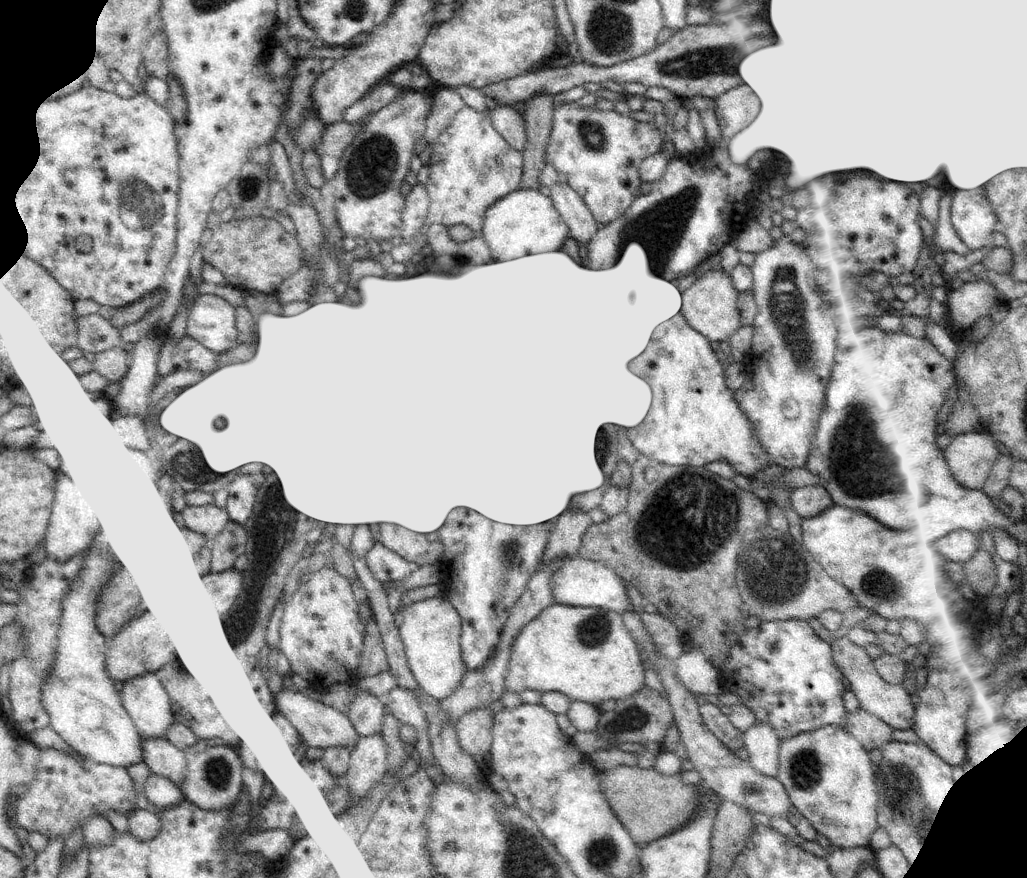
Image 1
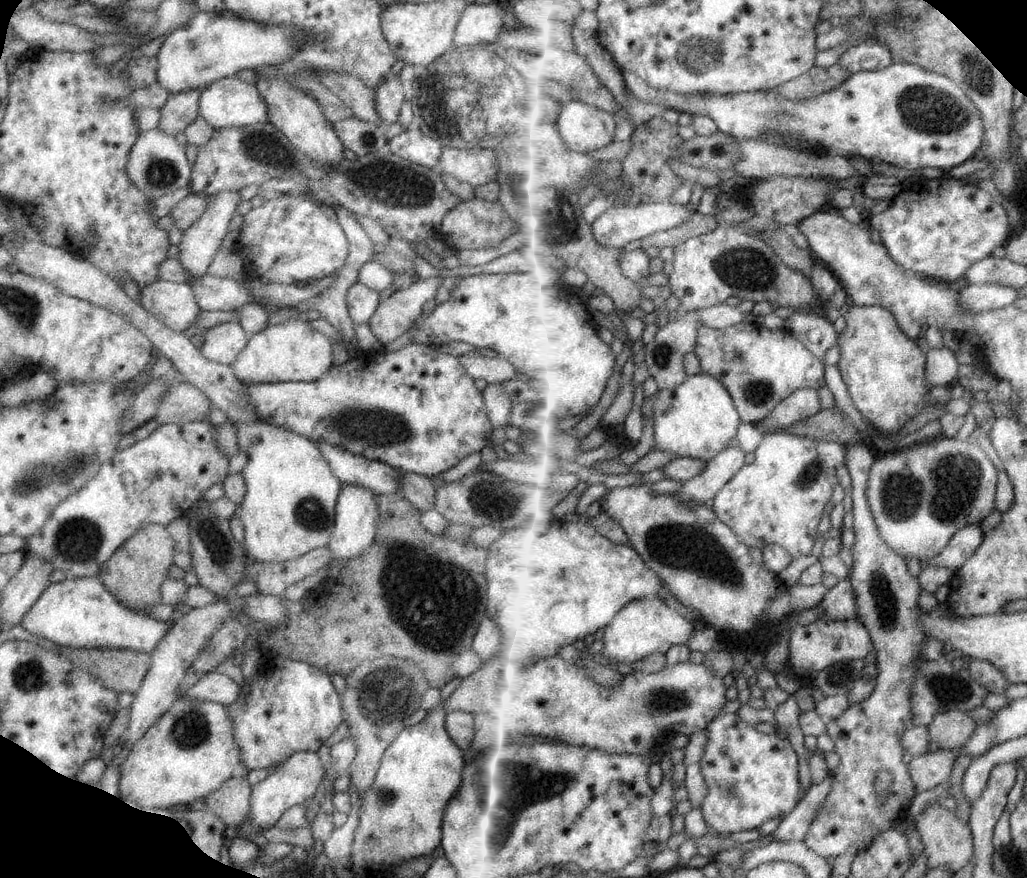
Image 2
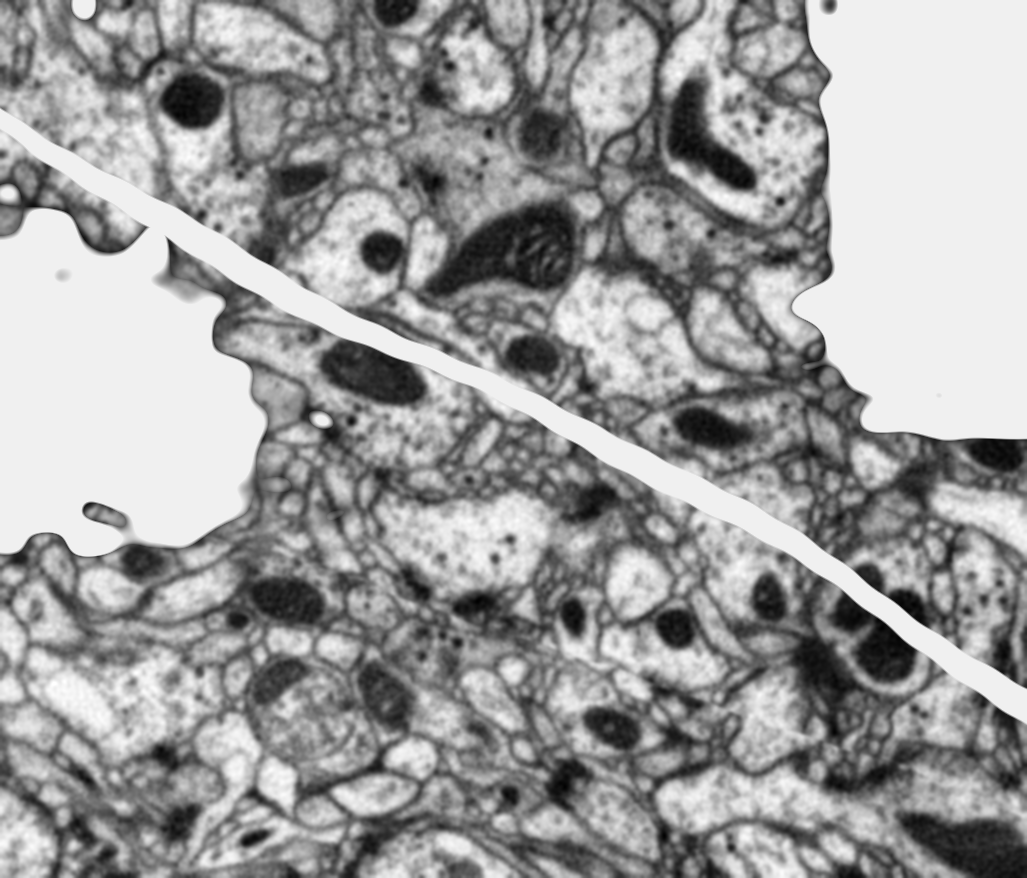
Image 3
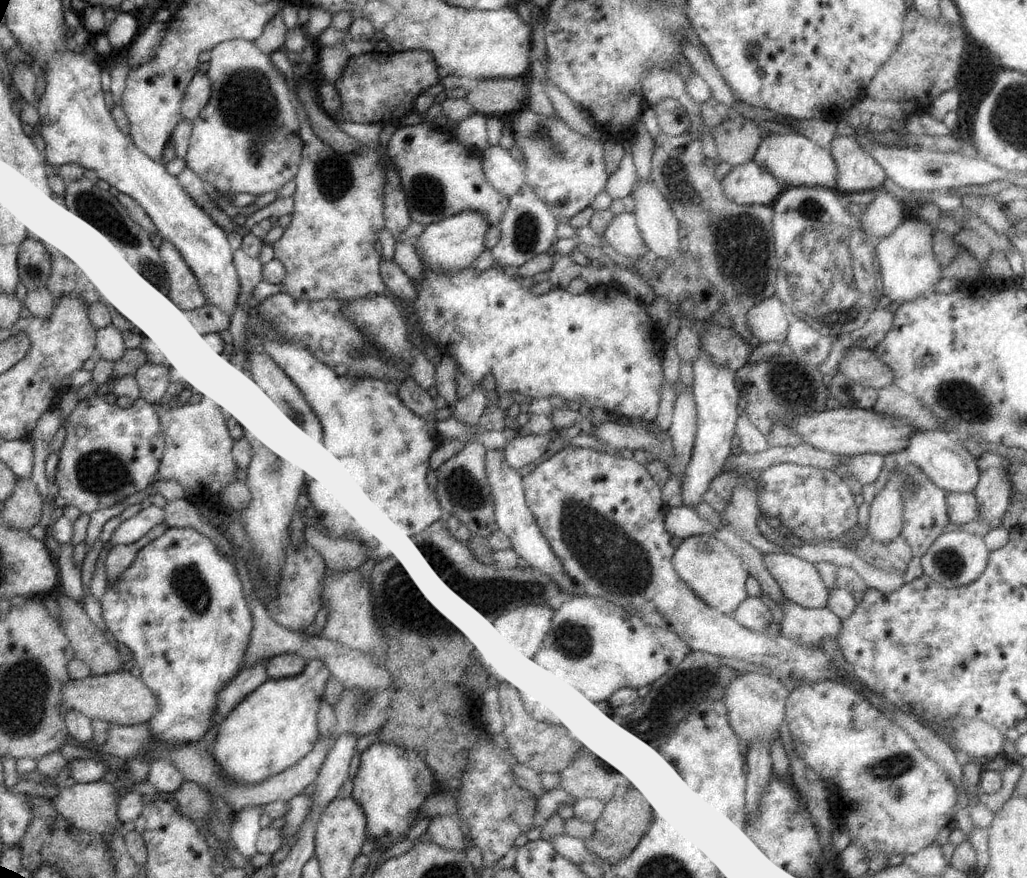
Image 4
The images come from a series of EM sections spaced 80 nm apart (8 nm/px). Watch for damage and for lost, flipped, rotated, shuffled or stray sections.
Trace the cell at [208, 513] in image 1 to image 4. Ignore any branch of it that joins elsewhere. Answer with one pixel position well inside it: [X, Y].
[871, 332]

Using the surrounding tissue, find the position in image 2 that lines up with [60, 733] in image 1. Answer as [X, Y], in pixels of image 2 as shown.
[190, 22]

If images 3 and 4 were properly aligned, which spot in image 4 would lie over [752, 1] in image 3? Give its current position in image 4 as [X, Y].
[107, 749]

